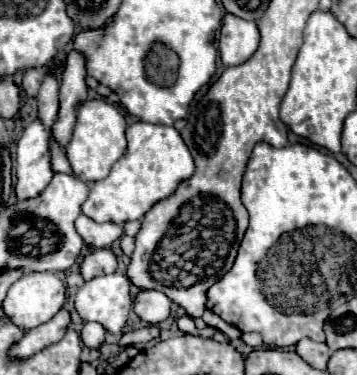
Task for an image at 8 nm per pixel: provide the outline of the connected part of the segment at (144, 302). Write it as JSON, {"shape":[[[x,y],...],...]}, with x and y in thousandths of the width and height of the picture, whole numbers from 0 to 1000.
{"shape":[[[392,773],[381,800],[375,800],[375,832],[398,853],[437,864],[437,859],[454,859],[471,848],[476,800],[443,773]]]}

